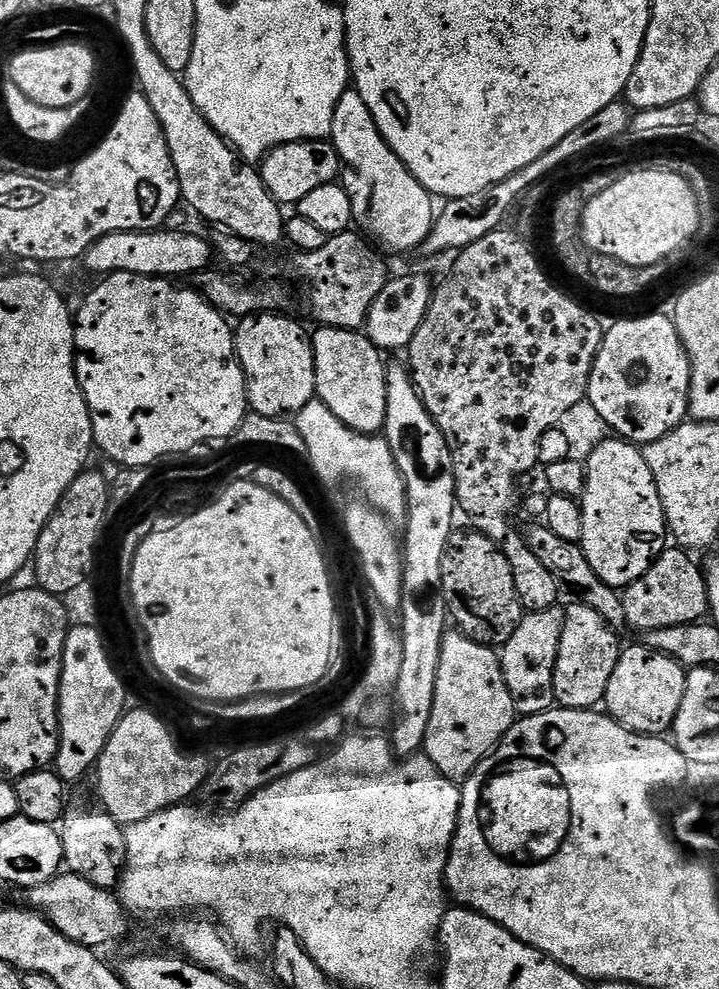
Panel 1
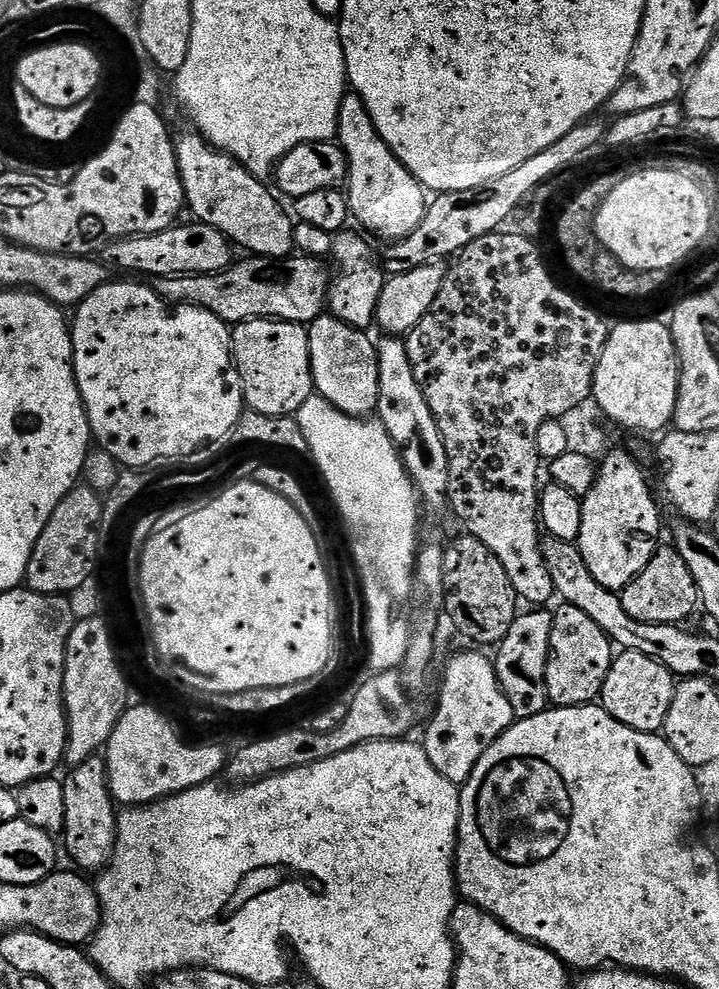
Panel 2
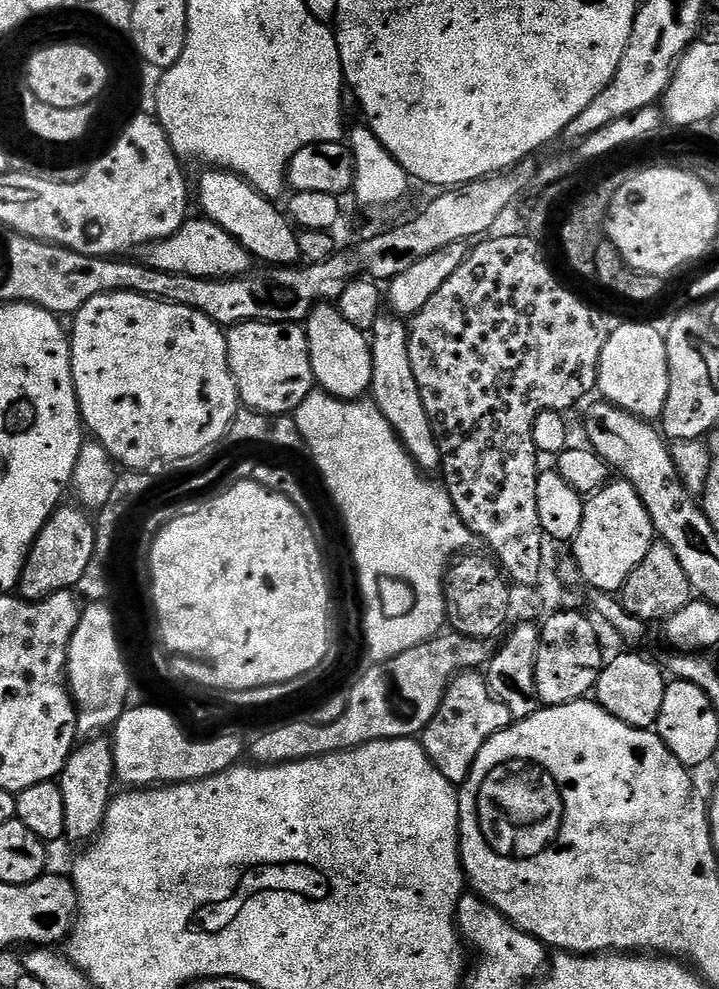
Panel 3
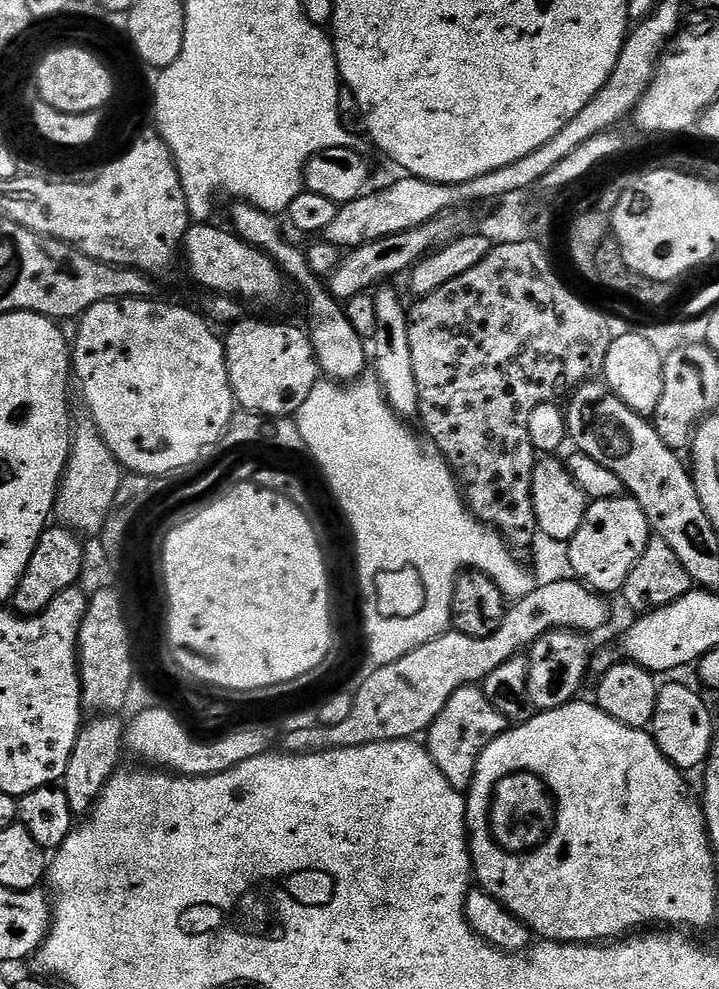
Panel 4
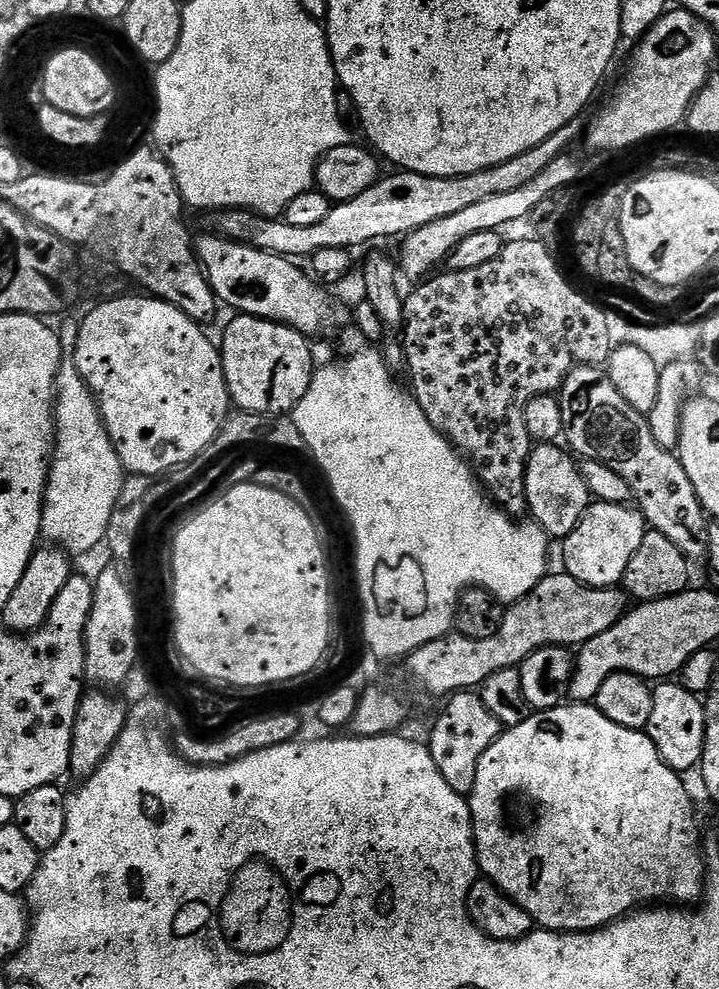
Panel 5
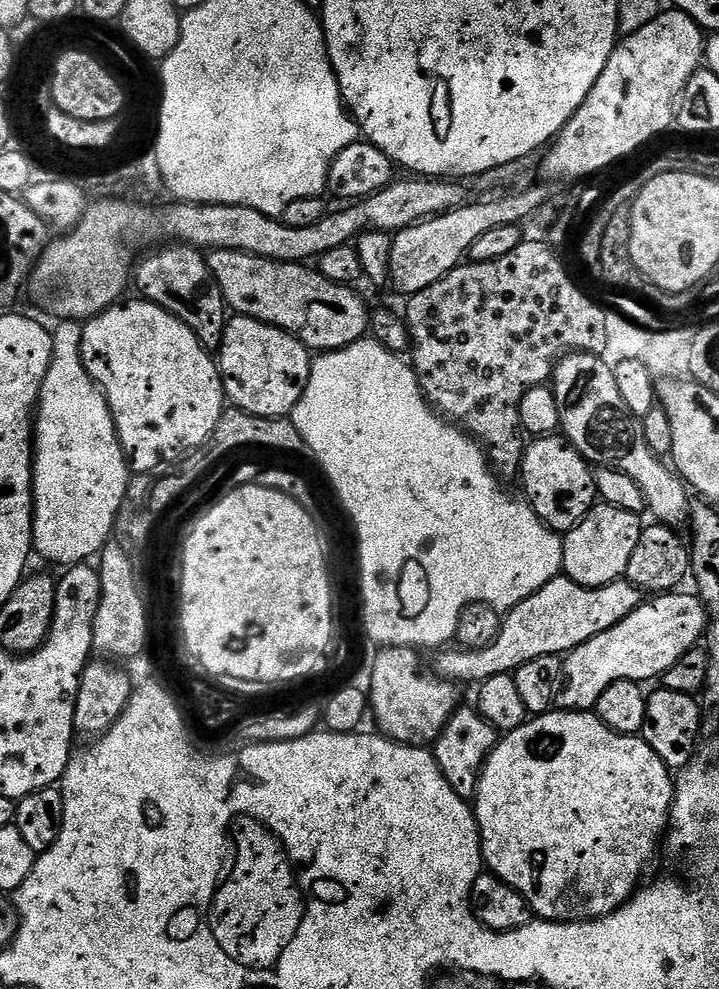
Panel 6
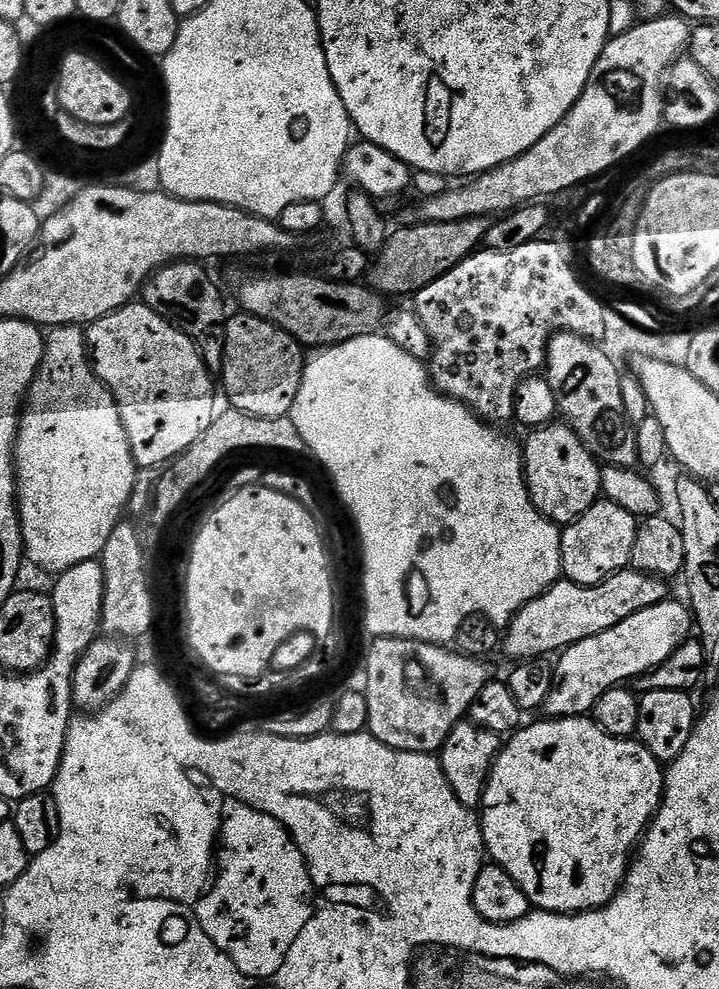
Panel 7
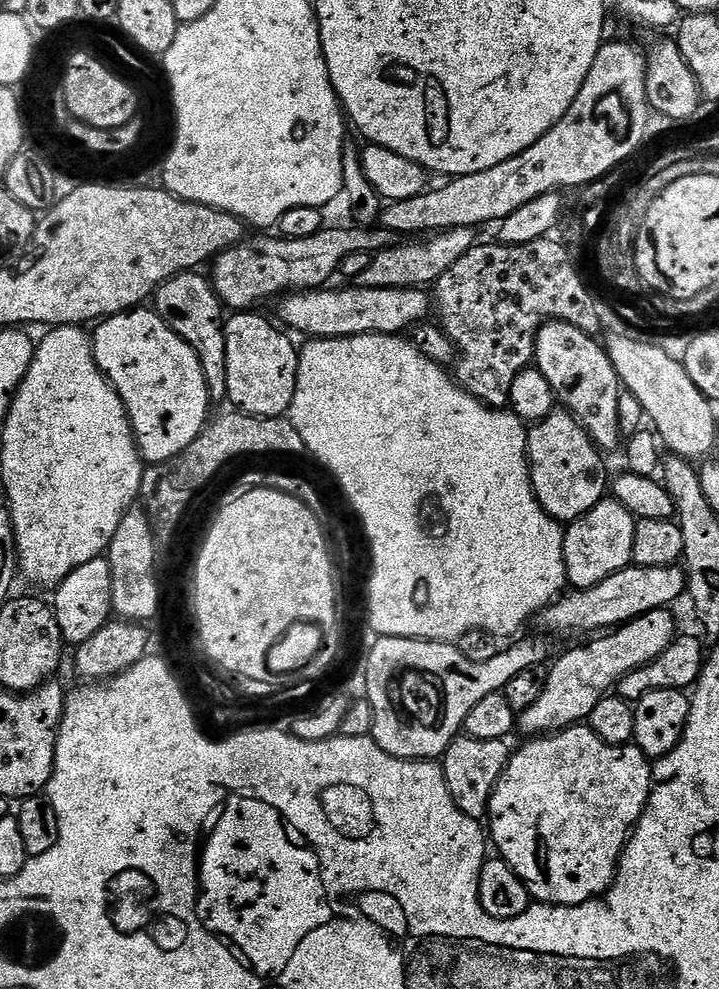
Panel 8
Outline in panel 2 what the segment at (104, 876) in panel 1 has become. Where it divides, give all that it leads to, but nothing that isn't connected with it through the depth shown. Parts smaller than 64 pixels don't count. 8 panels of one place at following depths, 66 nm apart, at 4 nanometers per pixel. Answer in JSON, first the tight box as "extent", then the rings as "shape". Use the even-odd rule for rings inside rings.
{"extent":[62,755,118,874],"shape":[[[94,755],[86,762],[75,765],[71,771],[62,780],[66,801],[62,848],[63,851],[64,848],[68,851],[68,856],[77,864],[73,864],[77,869],[96,874],[108,867],[116,850],[118,804],[113,799],[111,786],[108,784],[107,762],[103,755]]]}

